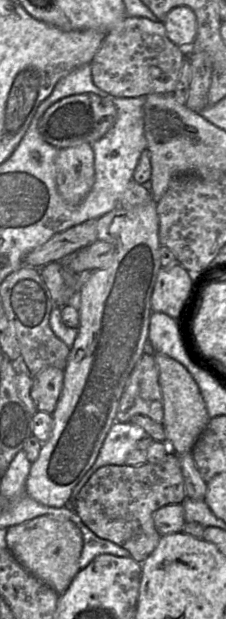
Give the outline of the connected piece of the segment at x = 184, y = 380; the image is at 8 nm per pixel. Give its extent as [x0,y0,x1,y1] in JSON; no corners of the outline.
[153,352,210,454]

